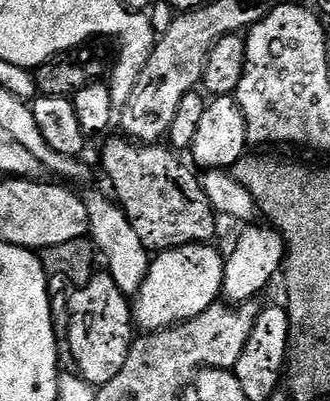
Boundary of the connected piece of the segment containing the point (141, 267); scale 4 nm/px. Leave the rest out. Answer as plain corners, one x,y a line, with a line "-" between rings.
89,189
83,193
89,219
88,236
91,238
96,252
100,256
101,253
105,256
104,268
113,276
117,286
127,295
136,295
149,270
151,253
145,248
143,239
139,239
139,235
135,235
135,227
131,227
125,210
108,192
106,193
100,193
97,189

